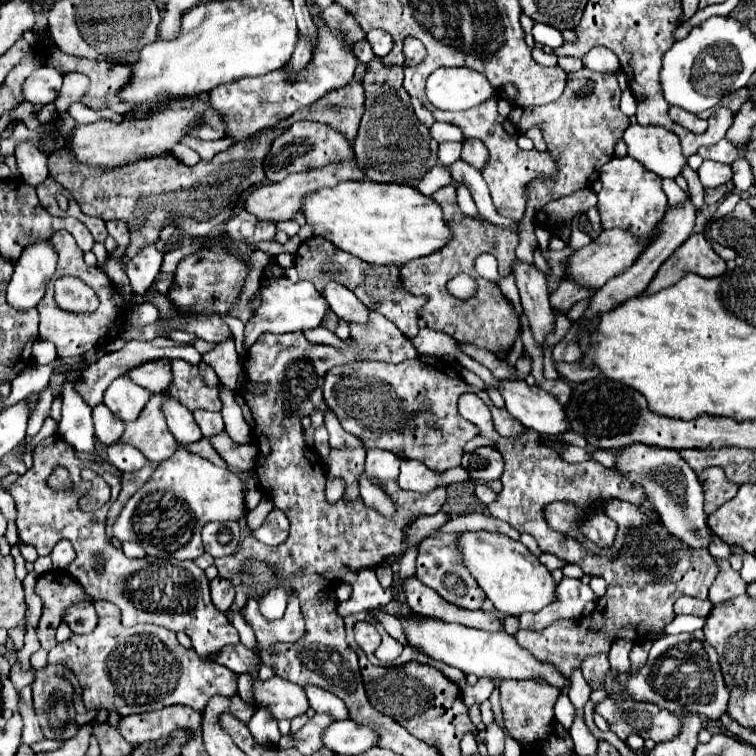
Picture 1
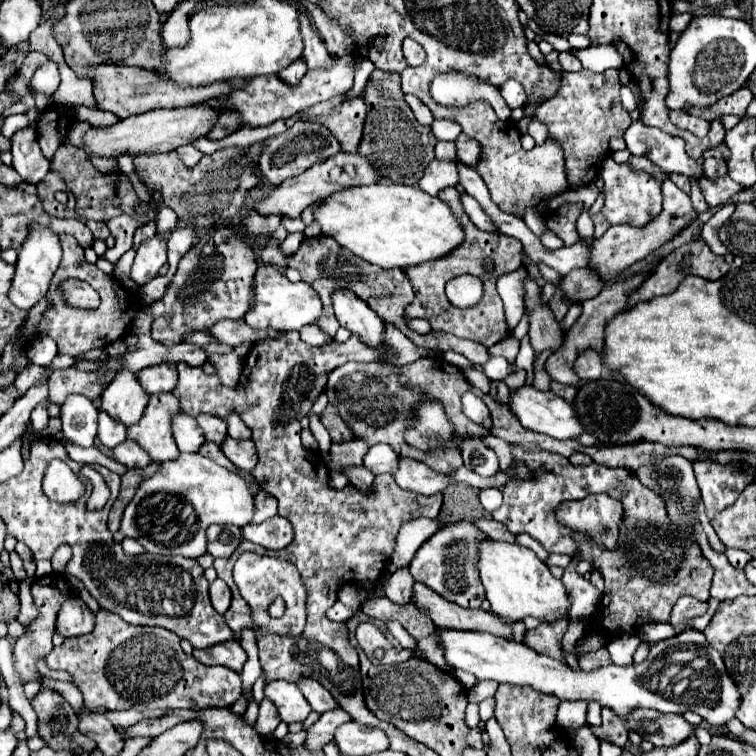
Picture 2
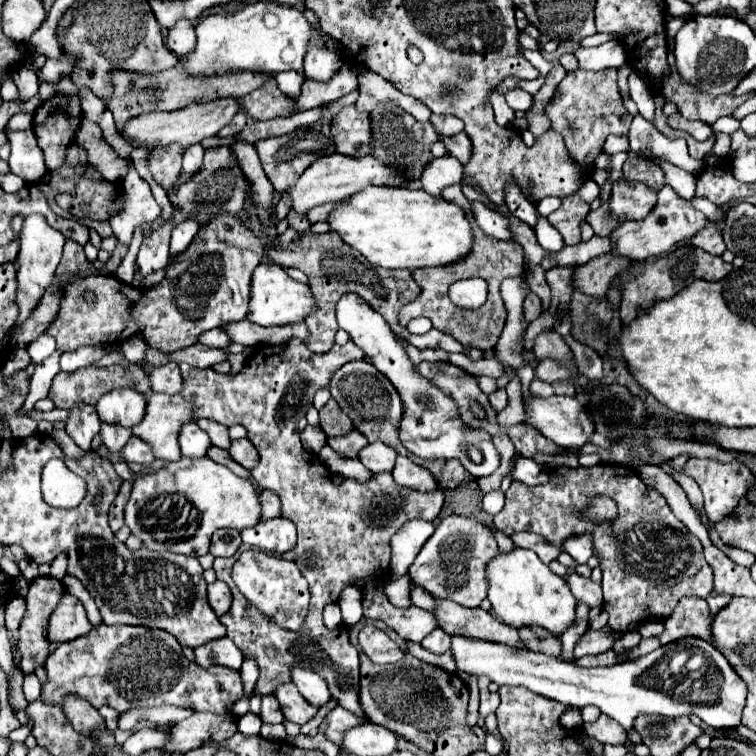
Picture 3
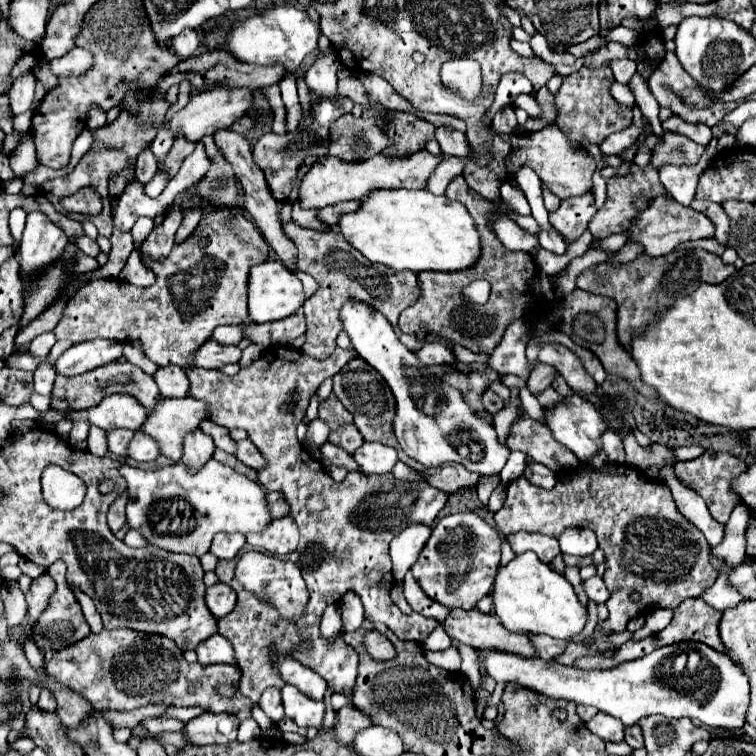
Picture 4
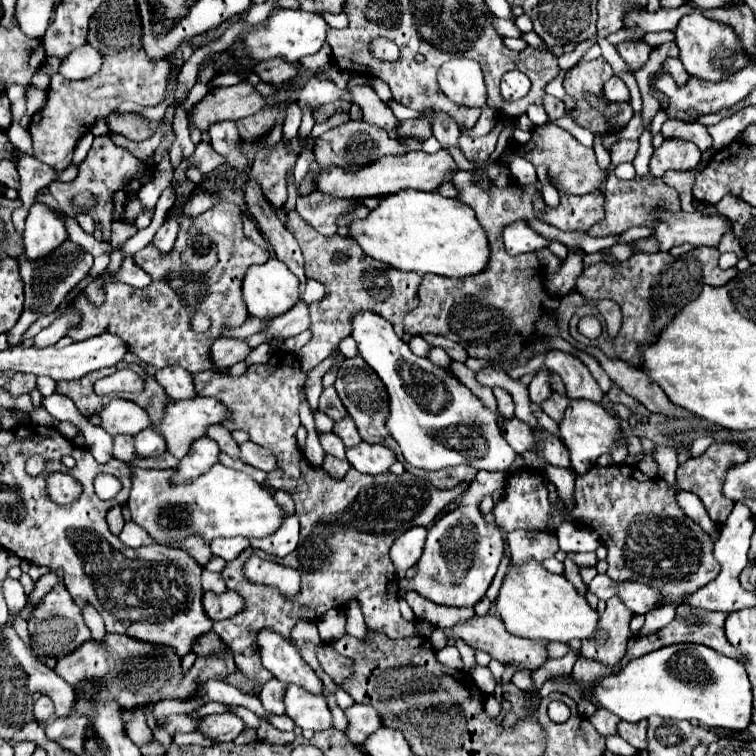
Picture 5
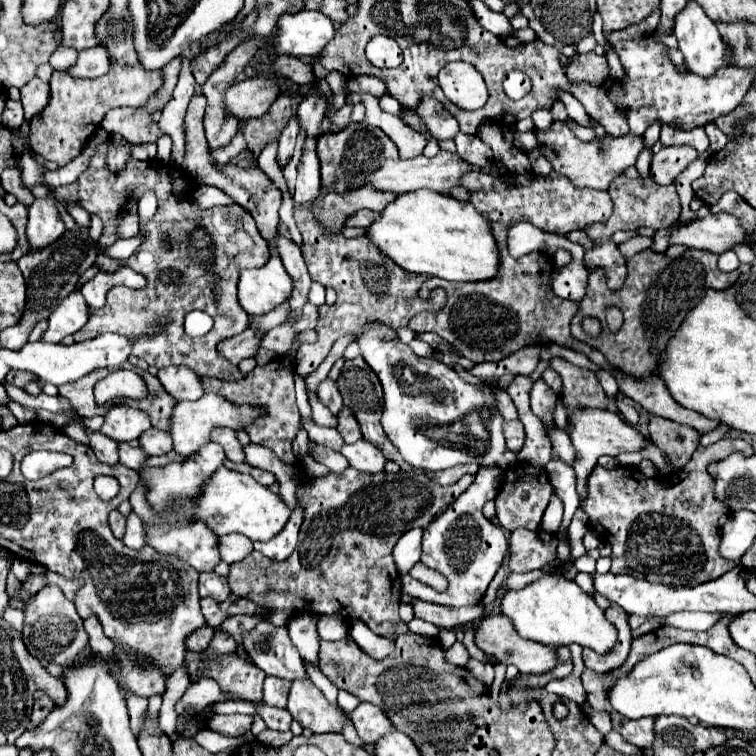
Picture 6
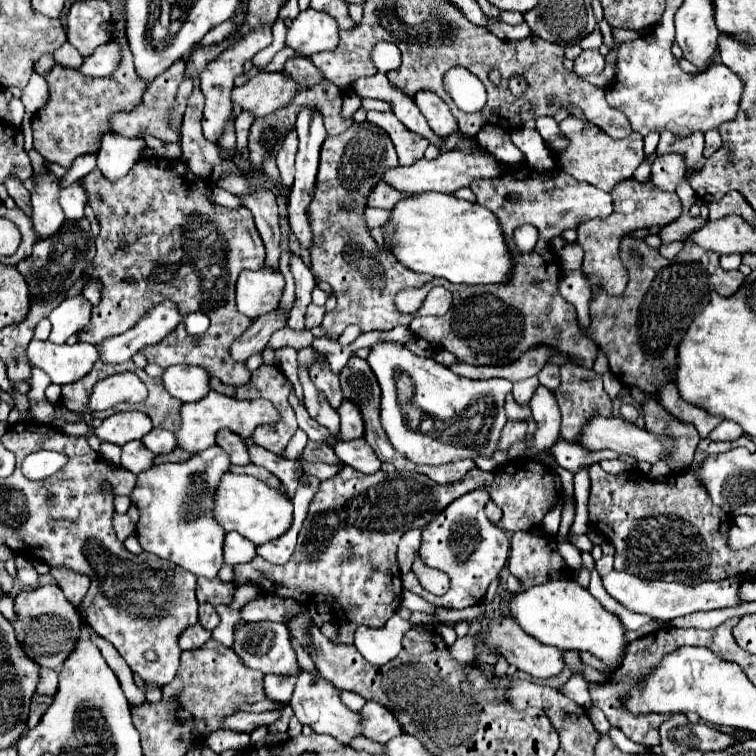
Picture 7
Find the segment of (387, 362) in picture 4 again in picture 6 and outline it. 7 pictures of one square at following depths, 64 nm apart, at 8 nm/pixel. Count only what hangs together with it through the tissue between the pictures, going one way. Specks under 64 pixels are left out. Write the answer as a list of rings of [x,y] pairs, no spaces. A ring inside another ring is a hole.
[[[364,324],[356,342],[360,344],[364,360],[376,372],[384,388],[382,428],[410,466],[440,472],[444,468],[470,462],[480,466],[498,466],[500,470],[516,464],[516,454],[506,448],[502,416],[494,402],[494,388],[486,394],[458,378],[450,366],[434,358],[416,356],[386,324]],[[478,410],[480,422],[458,422]],[[422,426],[434,430],[422,430]]]

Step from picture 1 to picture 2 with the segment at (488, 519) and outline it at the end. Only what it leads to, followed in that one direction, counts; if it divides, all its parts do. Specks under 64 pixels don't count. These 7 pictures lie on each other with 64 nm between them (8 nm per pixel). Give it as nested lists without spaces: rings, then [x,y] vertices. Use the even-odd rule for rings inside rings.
[[[476,518],[472,520],[472,524],[482,530],[486,536],[490,538],[498,538],[498,540],[506,540],[506,542],[514,542],[516,534],[512,534],[504,524],[496,522],[496,520],[486,520],[486,518]]]

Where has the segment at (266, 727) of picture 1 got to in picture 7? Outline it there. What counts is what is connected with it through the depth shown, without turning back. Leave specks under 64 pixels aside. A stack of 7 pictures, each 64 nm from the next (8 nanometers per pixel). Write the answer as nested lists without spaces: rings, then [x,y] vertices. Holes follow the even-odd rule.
[[[266,674],[264,676],[264,690],[266,698],[278,702],[278,704],[288,704],[290,696],[294,692],[296,676],[286,678],[286,676],[276,676],[276,674]]]

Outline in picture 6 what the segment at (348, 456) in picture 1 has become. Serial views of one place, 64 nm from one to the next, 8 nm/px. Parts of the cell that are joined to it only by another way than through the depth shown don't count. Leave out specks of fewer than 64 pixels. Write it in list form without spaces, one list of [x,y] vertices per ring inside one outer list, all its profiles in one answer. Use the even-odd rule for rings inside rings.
[[[346,406],[342,408],[342,412],[338,414],[338,426],[336,430],[340,432],[340,436],[344,438],[346,444],[352,444],[352,442],[358,442],[362,436],[360,436],[360,428],[356,424],[356,418],[352,416],[352,410],[348,410]]]

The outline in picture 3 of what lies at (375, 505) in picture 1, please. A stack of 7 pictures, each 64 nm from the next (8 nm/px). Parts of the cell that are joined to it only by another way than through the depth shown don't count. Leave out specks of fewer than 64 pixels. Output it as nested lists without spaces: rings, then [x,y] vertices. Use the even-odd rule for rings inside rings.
[[[324,446],[318,452],[318,458],[328,466],[330,472],[338,472],[344,478],[352,478],[356,482],[368,482],[374,474],[368,472],[368,468],[364,468],[364,464],[360,464],[360,460],[350,460],[344,456],[336,456],[336,452],[330,446]]]

